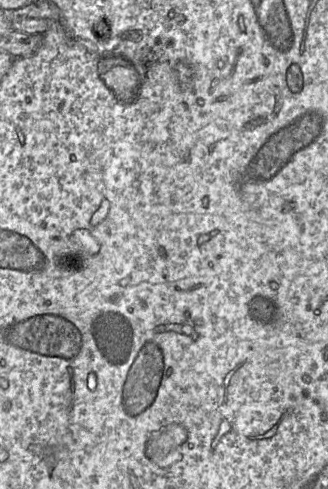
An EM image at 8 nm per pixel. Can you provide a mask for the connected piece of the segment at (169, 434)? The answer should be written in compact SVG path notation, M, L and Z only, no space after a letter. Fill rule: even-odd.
M171 424L152 434L146 445L146 456L157 464L171 451L187 439L186 429L178 424Z

